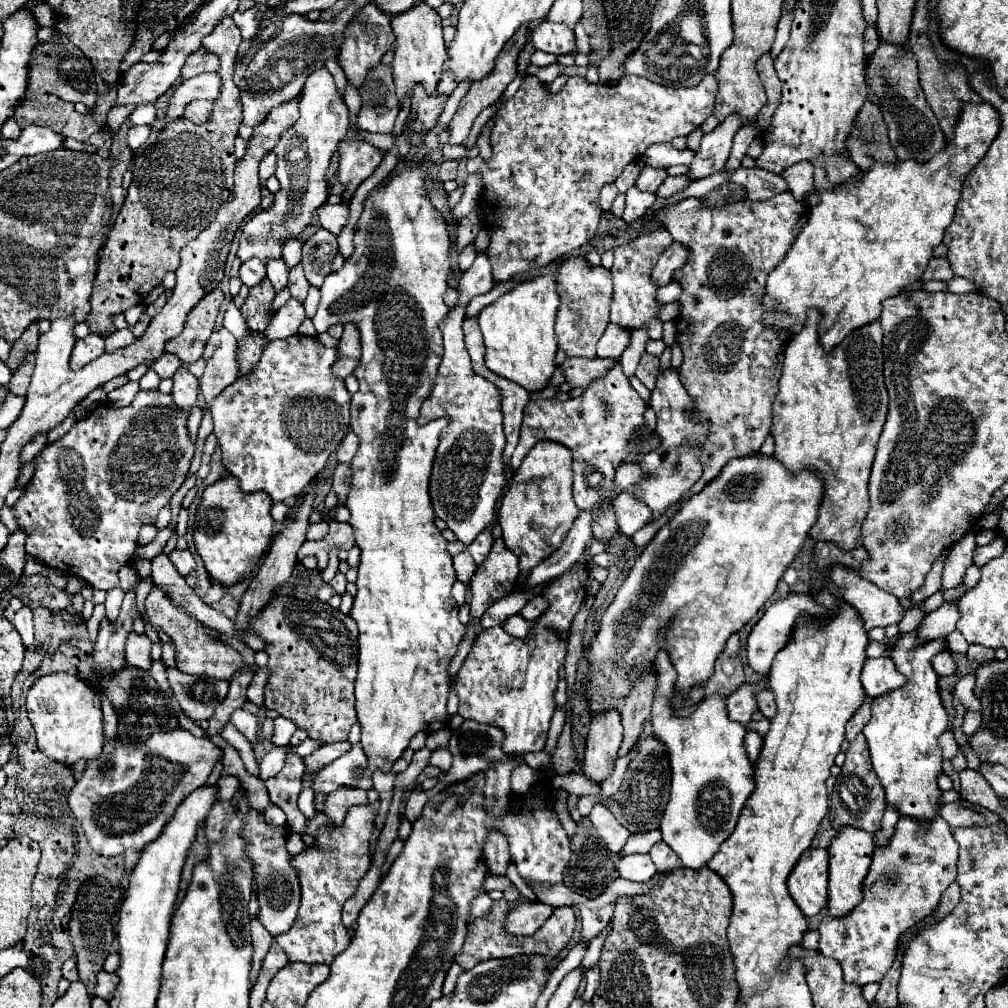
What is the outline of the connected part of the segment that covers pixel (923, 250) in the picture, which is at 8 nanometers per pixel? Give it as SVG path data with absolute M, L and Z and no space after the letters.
M987 102L965 104L955 126L955 138L947 142L945 150L927 164L915 164L913 160L875 164L869 172L861 174L861 182L851 180L833 192L819 192L821 200L809 212L809 220L795 244L787 252L785 260L773 268L767 278L763 324L777 334L787 332L793 338L803 328L807 310L815 308L821 312L819 342L825 352L831 352L849 332L877 322L881 316L881 302L885 298L895 296L909 284L921 280L929 260L933 258L933 248L941 244L945 228L951 224L965 176L983 160L991 142L997 138L999 128L1001 116L993 106Z

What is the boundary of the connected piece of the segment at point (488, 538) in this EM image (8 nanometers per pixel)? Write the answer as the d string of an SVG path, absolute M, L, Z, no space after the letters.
M497 523L481 532L481 534L479 534L477 538L467 547L477 566L482 564L491 549L493 544L491 531L496 525Z

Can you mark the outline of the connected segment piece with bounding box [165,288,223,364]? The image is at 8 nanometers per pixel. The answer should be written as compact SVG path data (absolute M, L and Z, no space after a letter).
M219 288L209 292L187 316L181 336L167 342L165 346L167 352L179 356L183 364L197 362L203 356L203 348L215 328L221 302L223 302L223 292Z

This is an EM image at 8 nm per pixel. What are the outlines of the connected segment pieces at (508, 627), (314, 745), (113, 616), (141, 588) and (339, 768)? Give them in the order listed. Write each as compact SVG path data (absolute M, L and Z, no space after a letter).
M513 616L513 618L509 618L509 620L503 624L503 630L509 632L513 638L525 640L527 634L529 634L529 630L531 630L533 626L535 626L535 622L527 622L527 620L521 618L521 616Z
M307 738L303 744L299 744L299 746L291 748L291 752L293 752L293 754L297 754L297 756L301 756L301 758L305 758L305 756L309 756L311 752L315 752L319 746L321 746L321 744L319 744L317 740L311 740L311 738Z
M113 588L107 592L107 600L105 600L105 610L107 610L107 620L117 620L119 610L121 610L121 602L123 602L123 590L121 588Z
M152 577L147 578L145 580L140 580L140 583L137 586L136 604L141 616L144 616L146 612L144 607L144 602L152 586L153 586Z
M358 721L352 726L349 733L351 750L337 760L333 760L329 766L325 766L313 780L313 792L329 796L337 788L361 788L371 790L373 782L367 772L367 756L360 744L361 728Z

